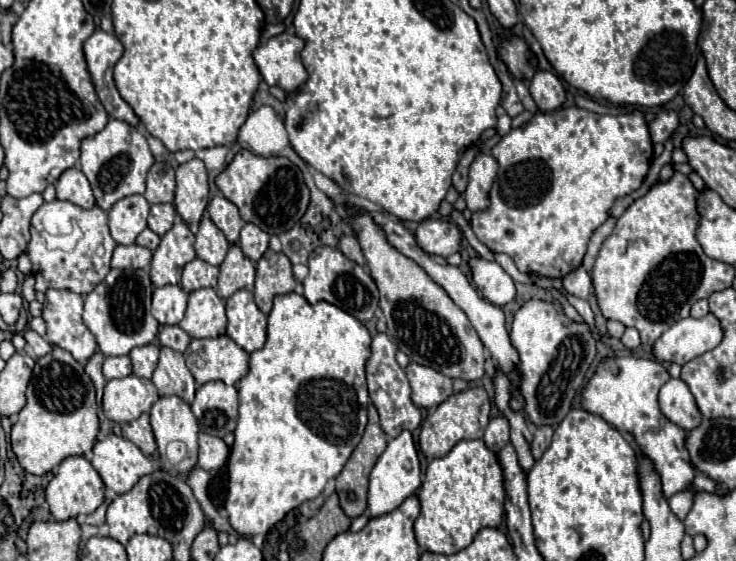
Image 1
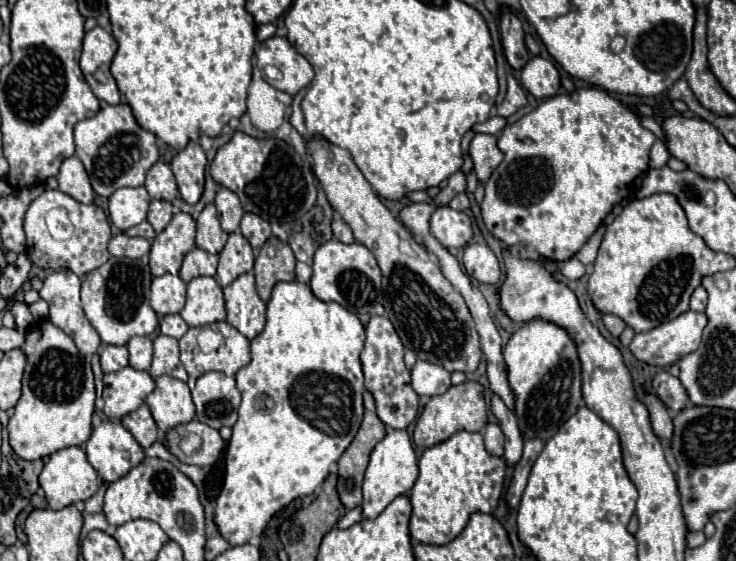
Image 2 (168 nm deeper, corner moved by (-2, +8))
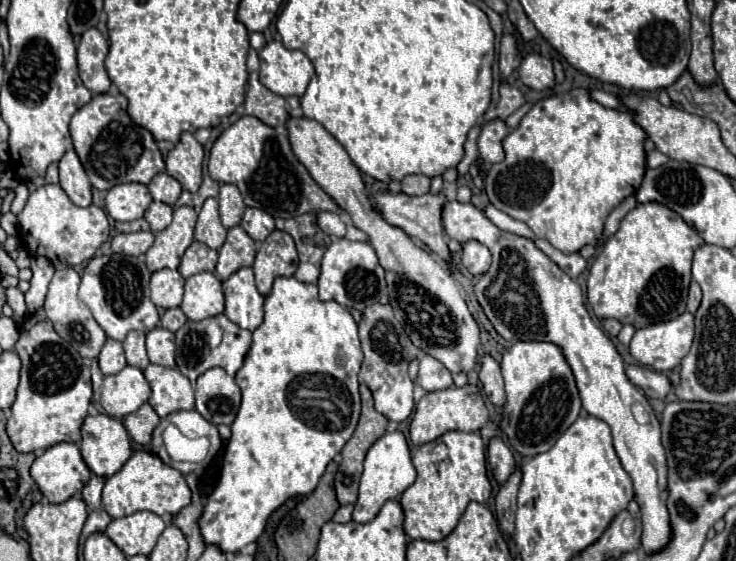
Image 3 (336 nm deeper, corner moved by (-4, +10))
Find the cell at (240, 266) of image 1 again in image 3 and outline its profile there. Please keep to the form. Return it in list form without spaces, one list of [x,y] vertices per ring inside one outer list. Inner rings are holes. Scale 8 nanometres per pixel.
[[[239,225],[231,227],[227,233],[227,241],[219,251],[215,277],[219,281],[225,281],[235,271],[239,271],[243,267],[251,267],[255,261],[255,253],[257,253],[255,241]]]

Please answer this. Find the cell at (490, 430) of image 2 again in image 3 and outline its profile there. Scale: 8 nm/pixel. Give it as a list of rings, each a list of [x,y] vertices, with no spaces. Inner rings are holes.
[[[493,437],[487,447],[487,461],[493,469],[493,475],[499,483],[505,483],[507,477],[515,471],[515,459],[511,449],[503,443],[501,437]]]

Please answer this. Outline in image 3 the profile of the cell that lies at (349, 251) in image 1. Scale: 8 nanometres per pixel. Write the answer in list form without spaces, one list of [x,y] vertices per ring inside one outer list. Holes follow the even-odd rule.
[[[323,211],[323,213],[319,213],[319,217],[317,217],[317,225],[327,233],[327,235],[331,235],[331,237],[345,237],[345,223],[343,223],[343,219],[337,215],[337,213],[327,213],[327,211]]]

